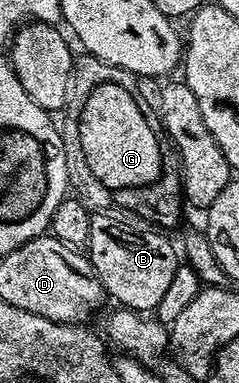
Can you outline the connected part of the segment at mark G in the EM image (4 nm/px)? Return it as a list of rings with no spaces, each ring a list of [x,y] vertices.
[[[104,83],[98,85],[89,96],[86,97],[85,109],[81,114],[78,122],[78,130],[80,129],[80,151],[84,154],[83,166],[87,170],[87,174],[93,179],[96,178],[98,182],[104,187],[109,187],[109,192],[114,193],[120,188],[135,187],[137,183],[144,183],[144,179],[152,179],[152,175],[156,175],[156,138],[154,138],[153,124],[148,124],[145,108],[142,106],[141,100],[135,94],[127,92],[120,83]]]

